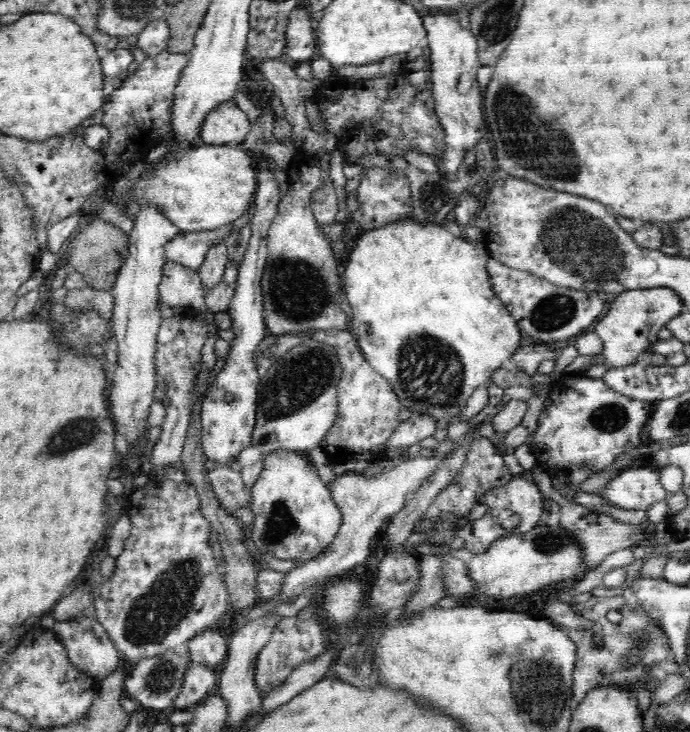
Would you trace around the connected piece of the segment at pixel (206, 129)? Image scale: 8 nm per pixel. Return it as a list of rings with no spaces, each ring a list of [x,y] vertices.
[[[226,102],[214,108],[208,116],[204,116],[198,138],[200,144],[242,144],[246,136],[250,136],[252,122],[236,102]]]

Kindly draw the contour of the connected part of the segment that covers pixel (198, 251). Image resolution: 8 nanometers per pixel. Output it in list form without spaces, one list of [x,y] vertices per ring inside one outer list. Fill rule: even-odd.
[[[224,224],[220,228],[208,230],[208,232],[186,232],[178,234],[164,246],[164,258],[166,262],[180,264],[184,268],[190,268],[194,272],[200,272],[204,266],[204,260],[208,256],[208,250],[220,242],[226,242],[226,238],[234,234],[232,224]]]

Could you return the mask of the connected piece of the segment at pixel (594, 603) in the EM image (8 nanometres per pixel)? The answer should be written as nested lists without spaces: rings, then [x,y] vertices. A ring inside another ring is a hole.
[[[594,596],[588,602],[578,602],[574,606],[574,610],[582,616],[586,616],[588,620],[594,620],[594,632],[584,632],[584,630],[568,630],[568,634],[572,636],[574,644],[578,646],[578,658],[576,658],[576,666],[574,666],[574,708],[592,692],[598,690],[602,686],[624,686],[624,684],[640,684],[642,680],[648,678],[650,674],[650,666],[654,666],[660,660],[672,658],[672,650],[670,650],[670,642],[666,640],[664,632],[652,622],[648,620],[640,610],[640,606],[634,610],[626,604],[624,596],[614,596],[614,598],[600,598]],[[610,610],[618,610],[622,614],[622,622],[620,624],[612,624],[606,614]],[[594,636],[602,638],[602,646],[594,648]]]

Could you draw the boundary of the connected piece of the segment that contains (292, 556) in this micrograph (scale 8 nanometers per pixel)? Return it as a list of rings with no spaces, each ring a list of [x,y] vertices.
[[[276,450],[272,454],[264,454],[264,470],[258,478],[258,482],[252,488],[252,514],[254,514],[254,528],[248,530],[248,542],[252,546],[252,554],[272,554],[276,558],[292,560],[298,564],[310,562],[316,556],[320,556],[338,536],[344,516],[340,508],[336,506],[334,496],[330,494],[330,488],[322,482],[320,474],[316,472],[316,466],[308,460],[304,452],[290,452],[290,450]]]

